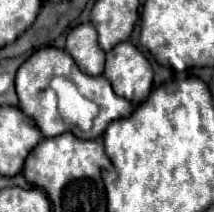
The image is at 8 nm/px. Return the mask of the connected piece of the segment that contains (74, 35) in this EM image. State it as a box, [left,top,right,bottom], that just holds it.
[65,22,105,76]

